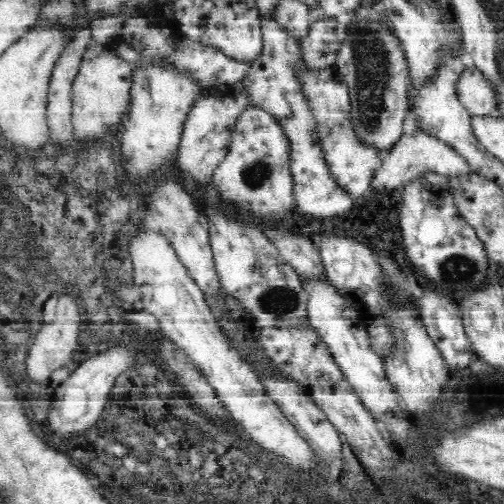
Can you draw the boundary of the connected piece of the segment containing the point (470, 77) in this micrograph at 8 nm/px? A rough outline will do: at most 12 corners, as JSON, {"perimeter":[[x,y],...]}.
{"perimeter":[[475,66],[456,88],[472,117],[498,116],[498,97]]}

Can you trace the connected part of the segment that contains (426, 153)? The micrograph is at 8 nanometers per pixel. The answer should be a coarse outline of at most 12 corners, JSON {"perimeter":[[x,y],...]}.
{"perimeter":[[414,114],[384,155],[369,196],[403,189],[426,172],[457,177],[470,166]]}

